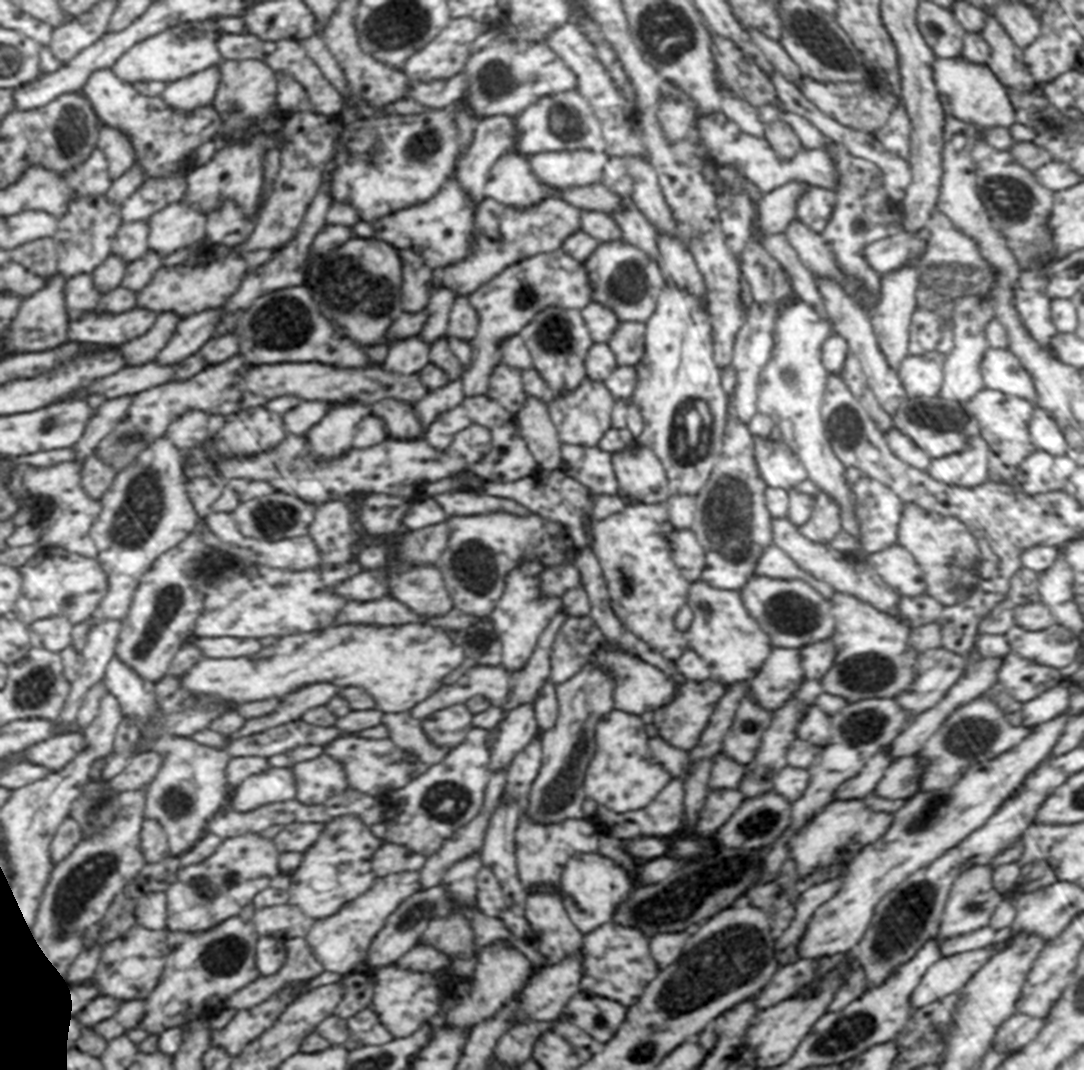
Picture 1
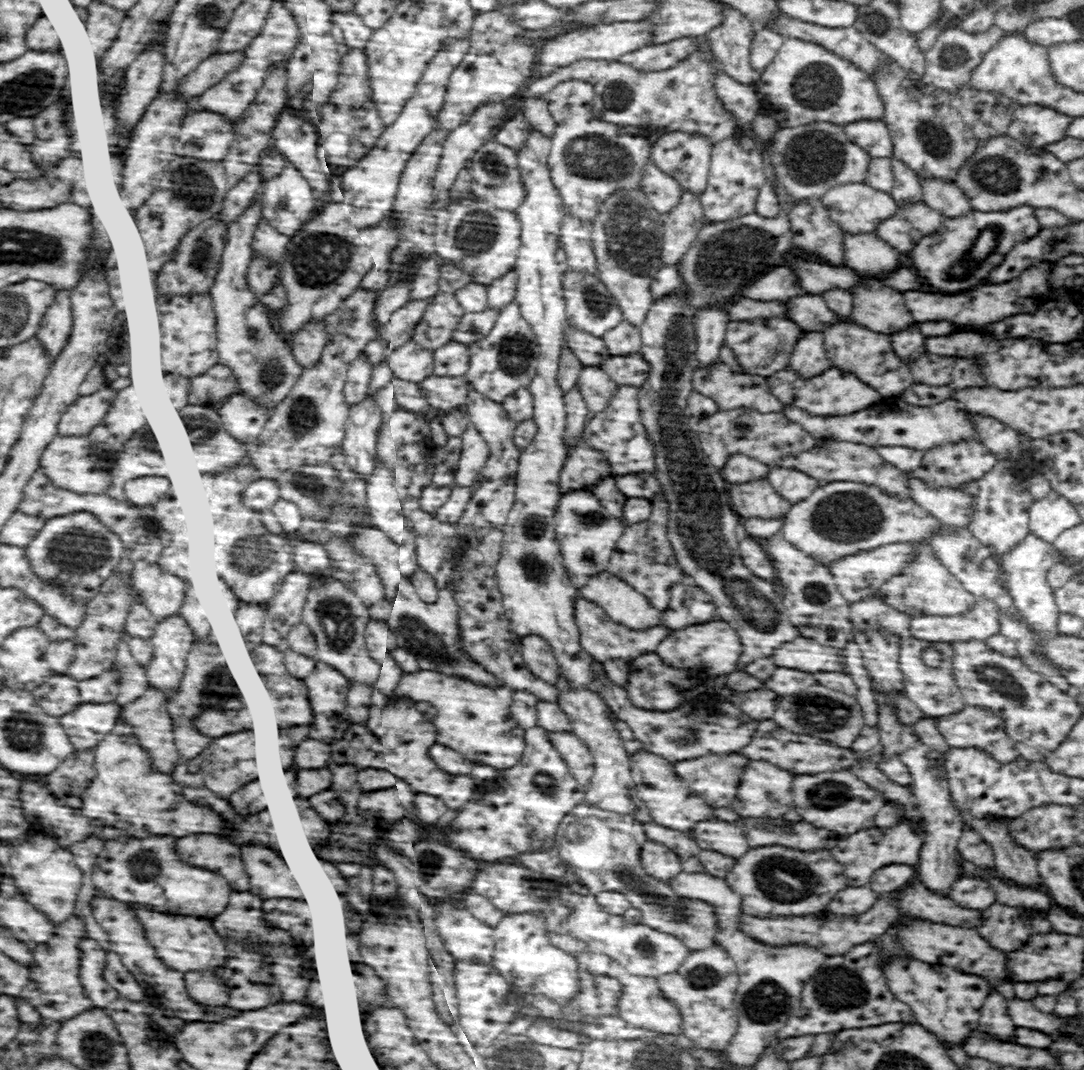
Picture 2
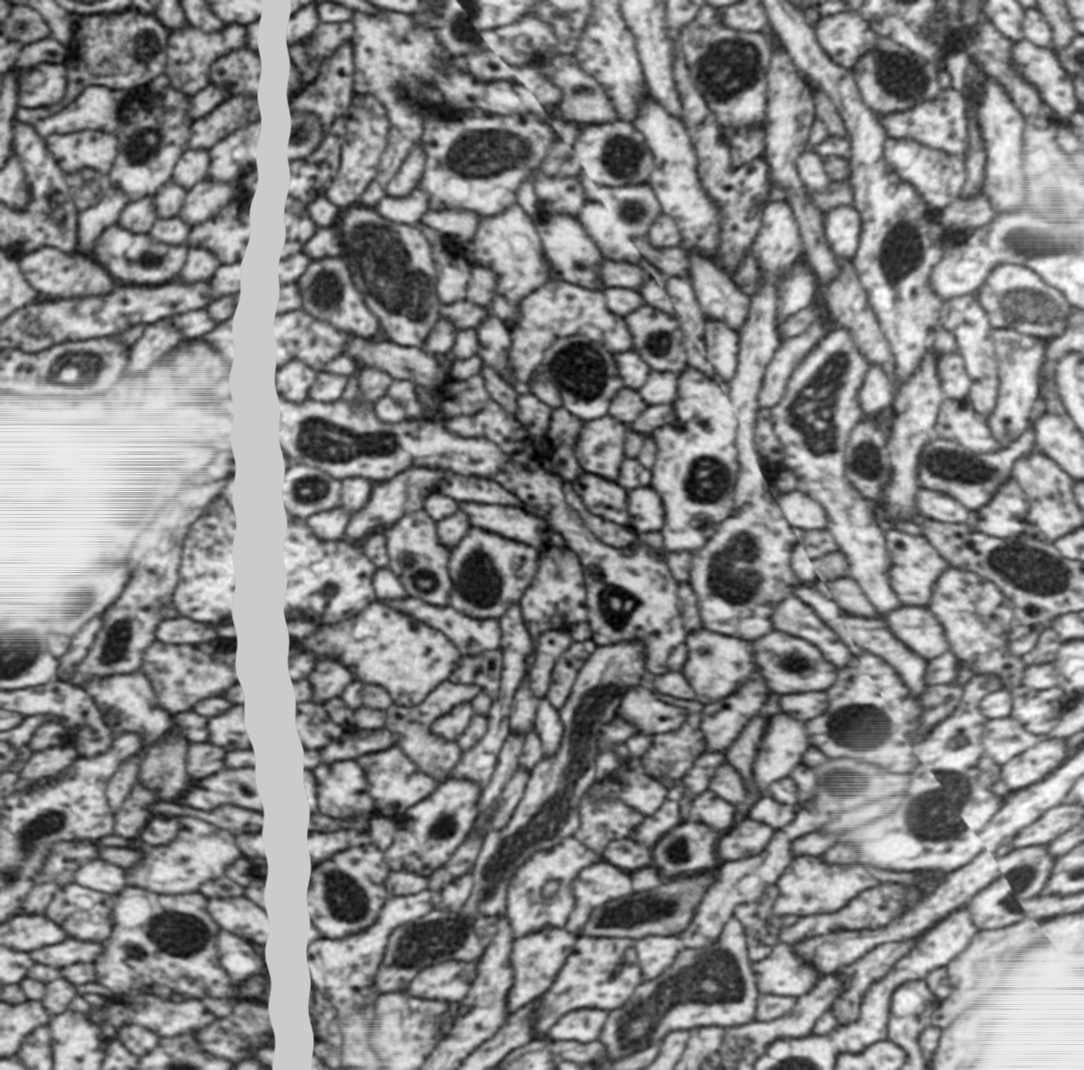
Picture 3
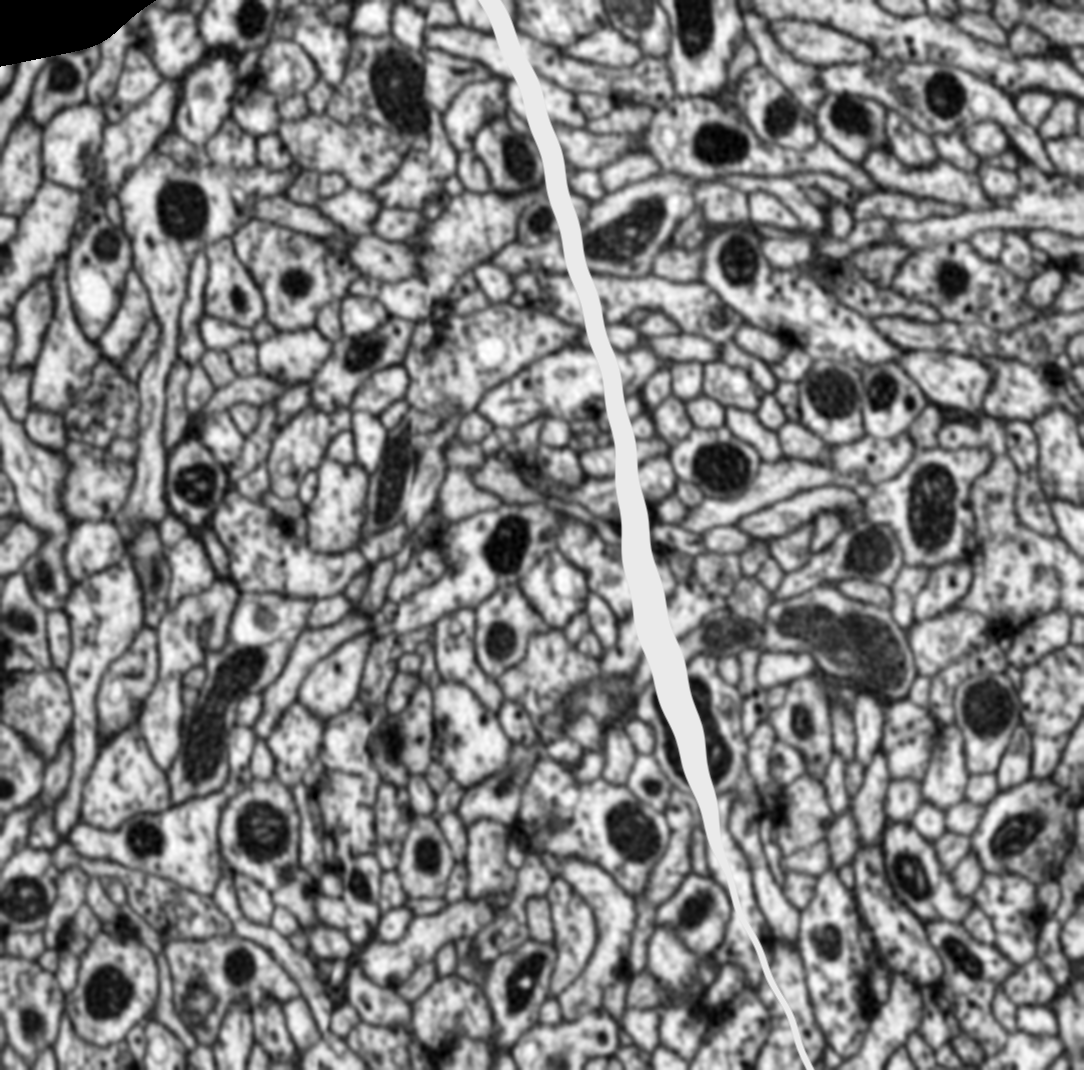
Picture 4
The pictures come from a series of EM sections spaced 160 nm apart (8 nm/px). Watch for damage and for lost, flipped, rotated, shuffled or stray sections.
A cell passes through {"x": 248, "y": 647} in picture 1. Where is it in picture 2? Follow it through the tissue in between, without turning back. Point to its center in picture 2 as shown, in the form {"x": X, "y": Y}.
{"x": 982, "y": 623}

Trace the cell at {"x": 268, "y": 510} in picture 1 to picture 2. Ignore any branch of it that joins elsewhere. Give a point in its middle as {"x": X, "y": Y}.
{"x": 792, "y": 484}

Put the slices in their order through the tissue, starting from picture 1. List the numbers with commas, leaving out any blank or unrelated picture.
1, 3, 4, 2

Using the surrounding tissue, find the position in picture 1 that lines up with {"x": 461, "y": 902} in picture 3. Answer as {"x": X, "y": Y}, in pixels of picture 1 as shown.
{"x": 470, "y": 874}

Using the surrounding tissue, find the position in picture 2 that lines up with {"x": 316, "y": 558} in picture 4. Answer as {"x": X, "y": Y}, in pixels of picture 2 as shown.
{"x": 534, "y": 765}

